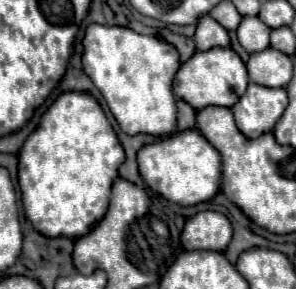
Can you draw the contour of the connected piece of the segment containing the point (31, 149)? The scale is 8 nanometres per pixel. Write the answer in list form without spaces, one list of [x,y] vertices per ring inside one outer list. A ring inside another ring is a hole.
[[[87,93],[59,95],[19,151],[19,187],[27,219],[47,237],[87,235],[107,211],[111,185],[123,161],[123,147],[99,103]]]

